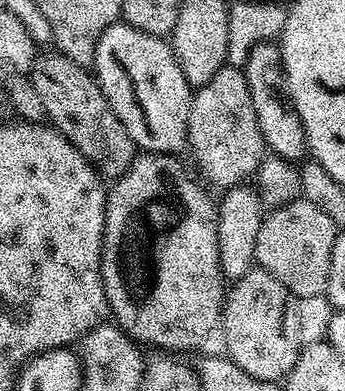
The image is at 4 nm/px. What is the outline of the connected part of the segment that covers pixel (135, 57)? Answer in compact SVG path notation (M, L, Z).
M120 20L113 23L109 28L105 28L105 32L101 36L101 40L95 49L95 65L93 67L94 77L97 79L99 86L103 90L103 94L107 97L107 103L113 108L113 112L117 116L117 120L121 120L121 124L125 128L125 132L129 132L129 136L135 141L136 147L140 151L148 154L170 154L178 155L179 149L187 146L187 121L189 120L189 112L191 111L191 96L193 88L185 80L185 76L181 72L181 68L175 59L175 52L170 45L158 34L146 34L137 28L128 26L126 22Z

